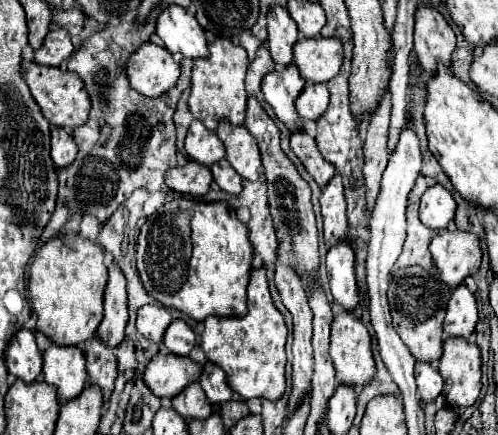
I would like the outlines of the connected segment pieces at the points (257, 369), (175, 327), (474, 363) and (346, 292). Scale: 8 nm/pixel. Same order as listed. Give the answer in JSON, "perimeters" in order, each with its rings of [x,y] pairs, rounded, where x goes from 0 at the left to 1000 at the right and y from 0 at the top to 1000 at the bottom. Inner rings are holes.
{"perimeters":[[[[530,614],[506,623],[506,632],[502,632],[498,720],[490,729],[458,729],[458,733],[418,729],[410,743],[414,743],[414,756],[406,766],[402,798],[414,811],[422,834],[410,839],[410,853],[398,871],[398,880],[410,894],[414,917],[426,931],[462,922],[470,913],[470,903],[478,903],[490,922],[506,917],[506,913],[558,922],[570,908],[570,894],[574,894],[570,793],[574,793],[578,756],[574,756],[566,720],[546,697]],[[430,839],[438,839],[438,844],[430,844]],[[446,848],[454,853],[454,862]]],[[[349,733],[337,747],[325,789],[349,816],[378,816],[382,802],[390,798],[390,789],[394,789],[394,770],[390,770],[390,761],[382,756],[382,747],[373,738]]],[[[896,779],[880,853],[892,867],[900,936],[944,936],[964,908],[964,802],[936,779]]],[[[683,559],[659,577],[655,623],[671,692],[683,697],[695,715],[711,715],[719,701],[719,655],[711,628],[711,577],[699,559]]]]}

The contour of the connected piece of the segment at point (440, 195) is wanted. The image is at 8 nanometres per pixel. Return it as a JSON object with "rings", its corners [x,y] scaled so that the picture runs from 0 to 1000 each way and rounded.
{"rings":[[[888,425],[863,430],[847,448],[843,467],[843,508],[871,531],[888,531],[900,522],[900,513],[912,503],[916,462],[908,457],[904,439],[896,439]]]}

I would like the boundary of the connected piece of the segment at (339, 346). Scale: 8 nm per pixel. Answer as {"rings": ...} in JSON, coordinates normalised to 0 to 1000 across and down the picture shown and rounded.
{"rings":[[[683,720],[667,738],[663,821],[675,848],[675,876],[683,885],[731,890],[755,857],[743,770],[723,733],[707,720]]]}

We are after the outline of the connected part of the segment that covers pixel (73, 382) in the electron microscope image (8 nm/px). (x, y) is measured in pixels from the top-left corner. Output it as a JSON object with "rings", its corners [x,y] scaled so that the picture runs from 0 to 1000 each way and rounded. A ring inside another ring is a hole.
{"rings":[[[108,798],[88,811],[88,876],[116,894],[116,917],[141,922],[173,890],[173,830],[157,798]]]}

